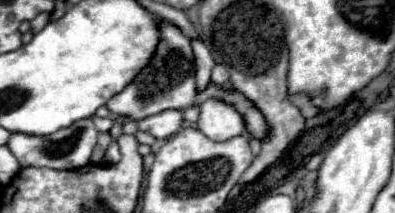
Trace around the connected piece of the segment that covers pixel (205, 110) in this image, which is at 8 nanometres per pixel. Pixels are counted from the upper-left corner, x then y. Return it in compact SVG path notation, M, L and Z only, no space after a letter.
M206 99L200 105L200 117L198 117L198 129L210 137L212 141L226 141L236 135L244 135L244 119L234 109L234 105L228 105L222 99Z

